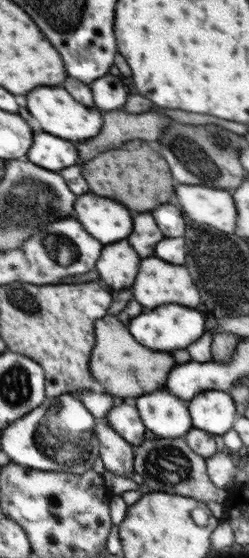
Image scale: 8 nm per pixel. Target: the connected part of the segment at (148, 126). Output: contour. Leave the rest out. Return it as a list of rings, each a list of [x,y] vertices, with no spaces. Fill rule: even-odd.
[[[118,109],[118,111],[102,113],[102,117],[104,117],[102,131],[92,141],[78,145],[82,161],[96,157],[96,153],[116,149],[130,139],[158,141],[160,135],[164,133],[166,125],[170,123],[170,119],[164,113],[158,113],[158,111],[124,113],[122,109]]]

